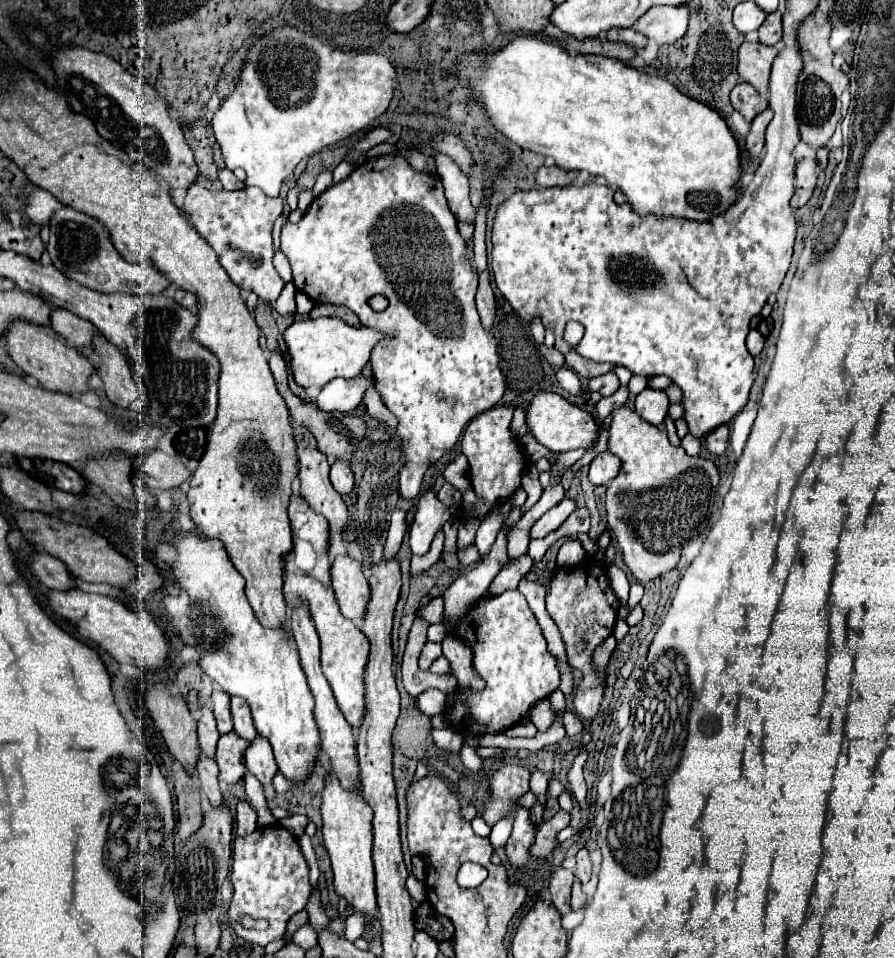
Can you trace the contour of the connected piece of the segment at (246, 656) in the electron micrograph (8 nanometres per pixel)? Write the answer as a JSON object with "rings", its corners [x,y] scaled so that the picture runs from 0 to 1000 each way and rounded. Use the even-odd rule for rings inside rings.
{"rings":[[[198,558],[193,569],[198,571],[200,581],[191,588],[191,594],[202,613],[202,621],[184,621],[182,625],[189,650],[200,659],[207,673],[220,673],[234,682],[225,688],[225,698],[251,723],[272,728],[278,734],[292,769],[280,773],[280,780],[274,786],[274,799],[292,815],[294,828],[303,836],[309,830],[307,824],[303,824],[309,799],[323,815],[343,815],[359,784],[356,761],[352,761],[350,751],[350,725],[343,717],[334,682],[323,663],[323,652],[321,657],[298,657],[287,648],[272,617],[274,606],[258,590],[245,565],[229,563],[227,558]],[[229,646],[245,654],[245,665],[225,665],[220,648]]]}

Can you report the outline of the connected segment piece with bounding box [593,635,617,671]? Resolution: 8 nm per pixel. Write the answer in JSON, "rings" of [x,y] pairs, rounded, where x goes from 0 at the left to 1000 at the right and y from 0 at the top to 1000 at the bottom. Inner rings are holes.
{"rings":[[[683,663],[683,665],[678,665],[678,667],[676,667],[676,671],[674,671],[672,675],[667,675],[667,677],[665,677],[663,690],[665,690],[665,694],[669,696],[669,700],[674,700],[674,698],[676,698],[676,694],[678,694],[678,690],[680,690],[683,682],[687,680],[687,675],[689,675],[689,669],[687,669],[687,665]]]}

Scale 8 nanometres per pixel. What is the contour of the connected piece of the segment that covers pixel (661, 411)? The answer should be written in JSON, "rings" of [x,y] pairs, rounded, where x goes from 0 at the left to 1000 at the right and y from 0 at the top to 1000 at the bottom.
{"rings":[[[718,406],[718,410],[714,410],[709,414],[709,429],[716,437],[721,437],[727,444],[739,444],[743,433],[745,433],[745,425],[747,425],[747,416],[741,408],[734,406]]]}

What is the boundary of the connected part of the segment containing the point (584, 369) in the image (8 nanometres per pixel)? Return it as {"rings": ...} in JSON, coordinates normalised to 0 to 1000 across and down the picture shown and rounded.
{"rings":[[[636,366],[636,368],[631,371],[631,377],[634,377],[634,381],[636,381],[645,391],[649,391],[649,394],[654,394],[654,396],[663,396],[663,394],[669,394],[669,391],[680,389],[683,385],[687,385],[687,381],[683,381],[683,379],[663,379],[663,377],[656,377],[656,375],[647,373],[642,366]]]}

